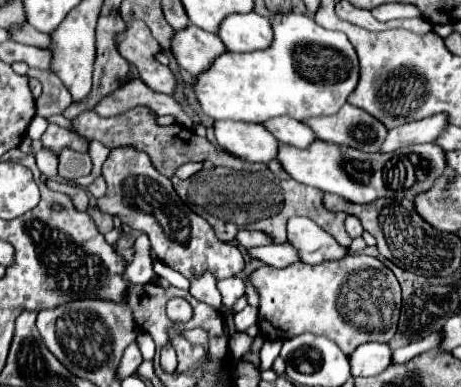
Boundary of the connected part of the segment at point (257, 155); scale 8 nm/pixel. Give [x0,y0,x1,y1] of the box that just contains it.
[214,120,278,162]

